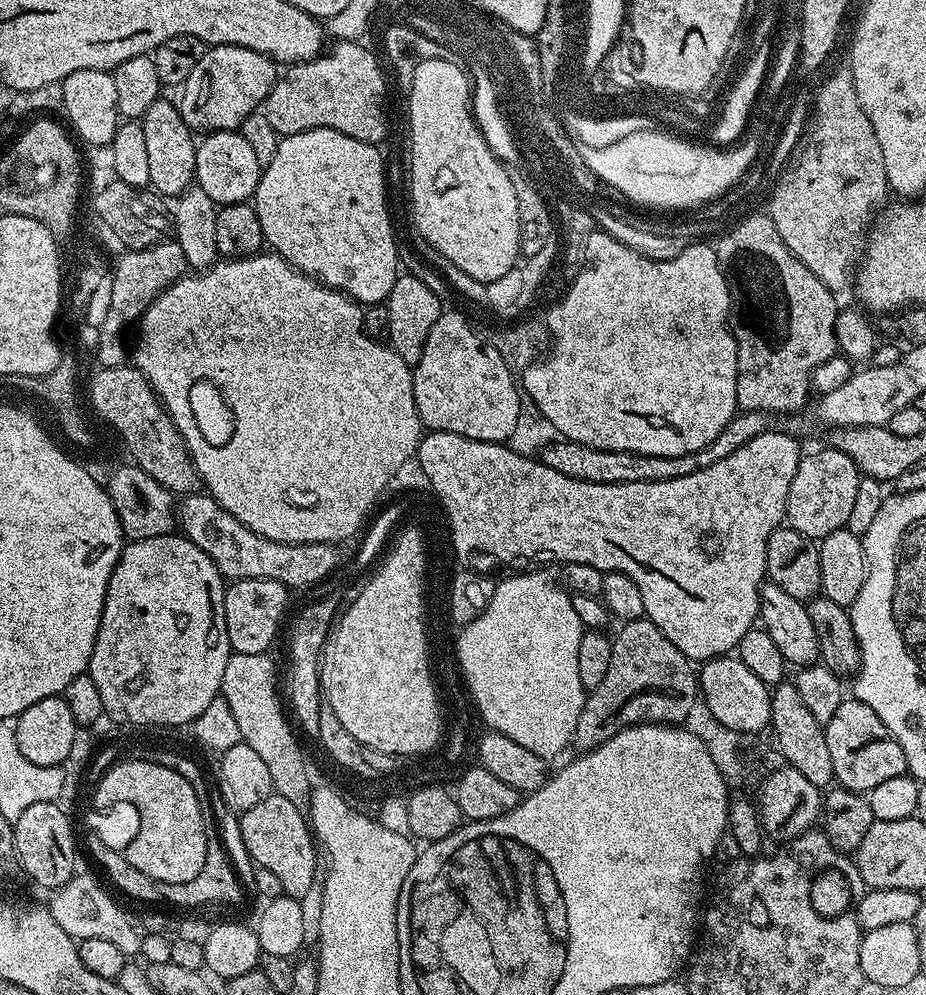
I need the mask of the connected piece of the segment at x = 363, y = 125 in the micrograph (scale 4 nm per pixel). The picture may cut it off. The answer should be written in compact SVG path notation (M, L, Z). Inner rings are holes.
M355 40L335 41L323 54L313 60L301 60L299 64L291 65L285 71L288 73L277 79L264 99L262 111L280 138L315 128L329 128L367 144L383 145L384 135L388 132L388 116L384 113L384 95L388 88L384 85L384 72L375 54L362 45Z

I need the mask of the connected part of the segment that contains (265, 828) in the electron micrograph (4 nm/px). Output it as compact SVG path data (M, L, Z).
M273 794L262 798L258 806L250 806L250 810L243 812L239 820L240 840L253 860L252 864L270 870L282 882L283 895L293 896L298 901L303 898L318 879L318 848L305 813L300 812L294 802Z

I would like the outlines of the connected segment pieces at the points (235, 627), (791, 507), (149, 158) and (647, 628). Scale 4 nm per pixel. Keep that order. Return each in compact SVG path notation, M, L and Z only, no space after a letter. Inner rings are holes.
M270 578L233 580L224 590L224 617L228 647L242 654L265 654L280 632L284 611L288 608L290 589L282 582Z
M825 446L809 456L808 453L801 455L794 482L790 482L787 527L798 530L798 534L817 542L834 534L834 530L845 527L854 506L854 498L858 495L858 482L861 478L862 473L856 463L837 448Z
M161 98L146 110L142 117L146 138L146 163L150 166L149 185L164 196L180 197L196 179L196 146L192 129L186 126L179 107L167 98Z
M641 618L639 620L629 620L627 622L621 623L619 626L621 627L620 633L615 633L615 635L612 636L612 649L610 650L610 666L608 669L606 669L606 675L603 676L602 682L598 682L598 686L596 688L591 689L591 691L589 691L587 695L585 695L584 705L582 706L582 715L578 717L578 726L576 727L574 744L575 747L580 747L580 750L587 750L589 748L597 748L598 746L602 746L606 743L607 740L609 740L610 738L614 738L614 734L618 734L624 728L633 728L635 724L670 724L673 726L683 725L685 723L684 719L686 719L687 716L691 714L692 707L694 707L695 704L698 704L698 672L697 669L694 667L693 661L689 660L686 654L682 654L682 650L678 650L678 646L674 646L674 642L670 642L670 638L666 638L666 634L662 634L662 630L658 630L658 626L654 626L654 622L650 622L646 618Z

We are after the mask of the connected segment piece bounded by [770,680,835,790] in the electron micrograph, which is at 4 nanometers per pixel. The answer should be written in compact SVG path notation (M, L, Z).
M785 680L773 687L771 700L771 729L774 730L776 747L786 758L789 767L805 775L818 789L829 787L835 776L830 750L827 749L824 727L807 709L795 683Z

